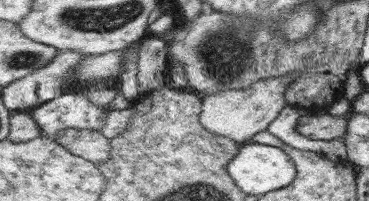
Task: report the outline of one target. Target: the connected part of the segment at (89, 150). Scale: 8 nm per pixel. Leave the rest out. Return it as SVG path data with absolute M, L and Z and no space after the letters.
M65 128L57 134L57 142L66 147L73 155L88 159L90 162L107 161L113 150L111 139L102 135L99 130L79 130Z

